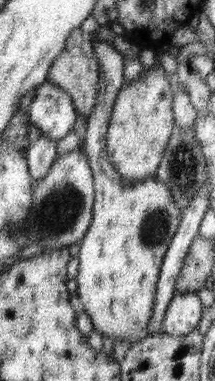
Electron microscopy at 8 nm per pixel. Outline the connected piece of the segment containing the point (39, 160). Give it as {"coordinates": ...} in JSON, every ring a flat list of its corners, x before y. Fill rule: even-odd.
{"coordinates":[[44,134,31,141,31,146,28,146,24,153,27,157,30,175,34,180,41,180,51,169,57,154,56,146,57,140,53,140]]}

